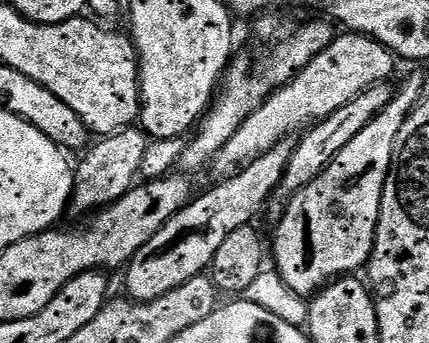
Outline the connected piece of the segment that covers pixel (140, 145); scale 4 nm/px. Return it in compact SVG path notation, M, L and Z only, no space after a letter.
M139 126L125 127L123 131L115 131L93 142L83 152L84 160L74 167L74 182L70 198L70 211L76 215L91 216L93 213L109 207L118 201L127 191L137 186L141 178L142 161L146 157L146 149L150 140Z

